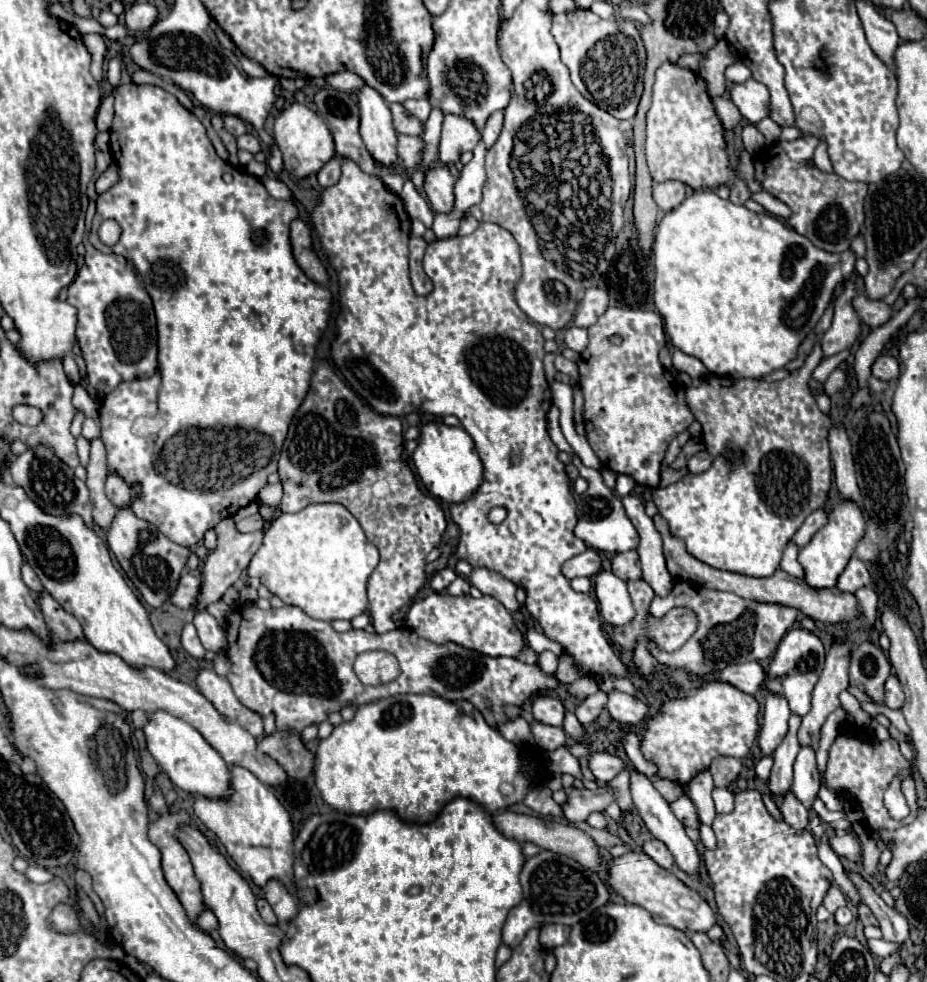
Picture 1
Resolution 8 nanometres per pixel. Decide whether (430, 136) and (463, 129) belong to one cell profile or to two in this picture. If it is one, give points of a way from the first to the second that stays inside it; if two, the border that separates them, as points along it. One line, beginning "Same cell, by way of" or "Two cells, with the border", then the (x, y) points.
Two cells, with the border (438, 162), (438, 148), (441, 138), (443, 119), (445, 115)

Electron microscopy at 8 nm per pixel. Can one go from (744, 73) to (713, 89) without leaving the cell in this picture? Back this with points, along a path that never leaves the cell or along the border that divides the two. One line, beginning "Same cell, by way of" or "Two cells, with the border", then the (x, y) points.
Two cells, with the border (729, 84), (725, 75), (726, 68), (728, 68), (728, 66), (731, 66), (732, 64), (734, 64), (734, 62), (737, 62), (738, 60)

